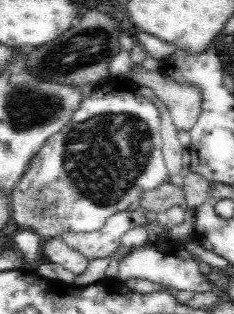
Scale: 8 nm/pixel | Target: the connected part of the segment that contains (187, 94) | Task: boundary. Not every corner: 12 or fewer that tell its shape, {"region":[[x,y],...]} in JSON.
{"region":[[142,64],[126,80],[151,88],[167,105],[176,129],[190,130],[203,91]]}

